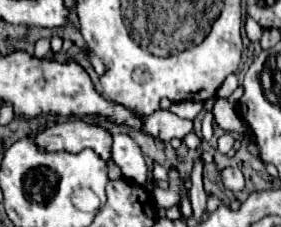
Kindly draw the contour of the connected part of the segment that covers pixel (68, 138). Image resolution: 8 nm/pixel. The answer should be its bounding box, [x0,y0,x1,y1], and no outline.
[33,120,111,160]

